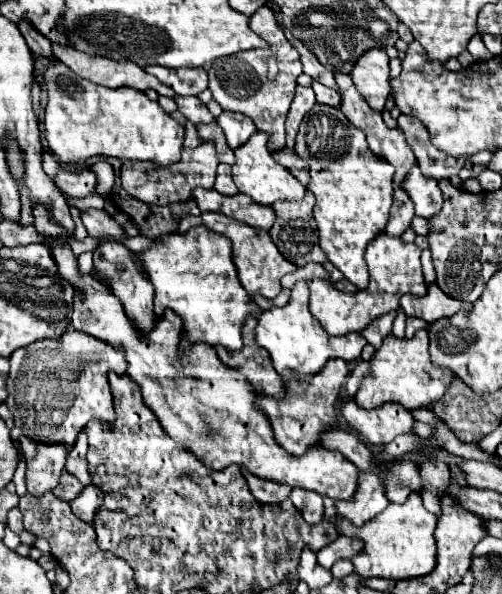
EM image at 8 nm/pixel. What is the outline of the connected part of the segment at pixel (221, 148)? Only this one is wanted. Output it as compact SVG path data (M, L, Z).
M209 123L209 125L199 125L199 139L201 141L213 141L217 151L219 153L231 153L231 149L227 147L227 141L225 141L225 135L221 131L221 127L217 123Z

